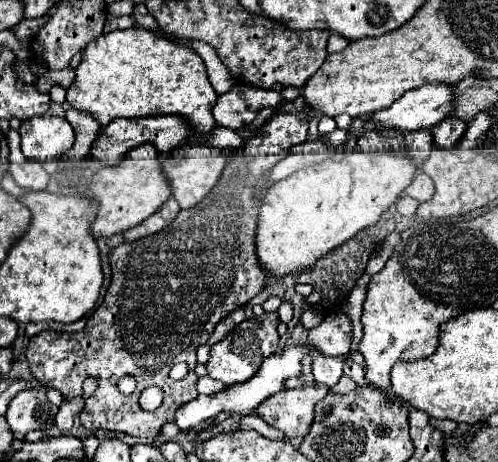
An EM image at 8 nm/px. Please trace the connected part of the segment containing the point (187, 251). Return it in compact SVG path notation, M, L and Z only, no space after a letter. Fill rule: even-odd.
M277 113L273 115L265 125L257 127L257 133L253 137L247 137L241 145L241 149L235 149L229 157L229 163L225 165L225 171L221 173L221 179L217 181L217 187L201 201L197 207L181 209L177 219L165 229L161 229L155 235L123 243L115 247L109 255L111 263L111 285L103 297L103 303L93 311L93 315L87 319L87 325L83 331L77 333L61 333L61 331L41 331L41 335L35 335L29 339L29 347L25 351L29 369L33 377L45 385L55 387L61 391L65 399L73 399L83 395L83 379L87 375L99 377L97 391L85 399L85 407L79 413L81 423L95 431L95 429L111 429L111 431L123 431L135 437L149 437L155 439L159 435L159 429L175 419L175 411L197 397L197 375L193 373L195 351L199 345L207 343L213 327L227 317L237 307L243 307L249 303L267 283L265 269L261 267L257 253L255 253L255 231L257 231L257 215L259 215L259 199L255 195L255 185L269 173L273 165L277 165L285 155L291 151L291 147L305 143L307 139L307 121L295 113ZM185 361L189 365L189 375L183 381L169 379L171 365ZM125 373L131 373L137 377L137 383L141 385L141 391L157 385L163 389L165 397L159 409L153 413L145 413L139 409L139 393L123 395L117 391L117 379Z

